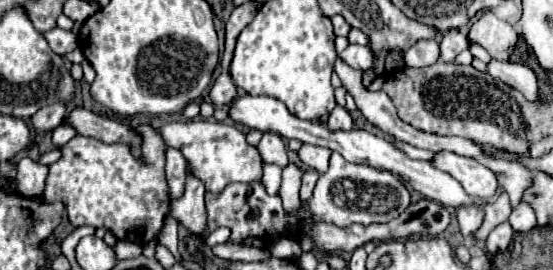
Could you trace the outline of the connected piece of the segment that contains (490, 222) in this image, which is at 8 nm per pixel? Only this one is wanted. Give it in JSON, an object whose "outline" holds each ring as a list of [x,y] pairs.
{"outline":[[[503,191],[495,201],[485,205],[485,221],[479,227],[475,239],[485,239],[491,229],[495,229],[503,221],[507,221],[509,213],[511,213],[511,201],[509,201],[509,195]]]}

